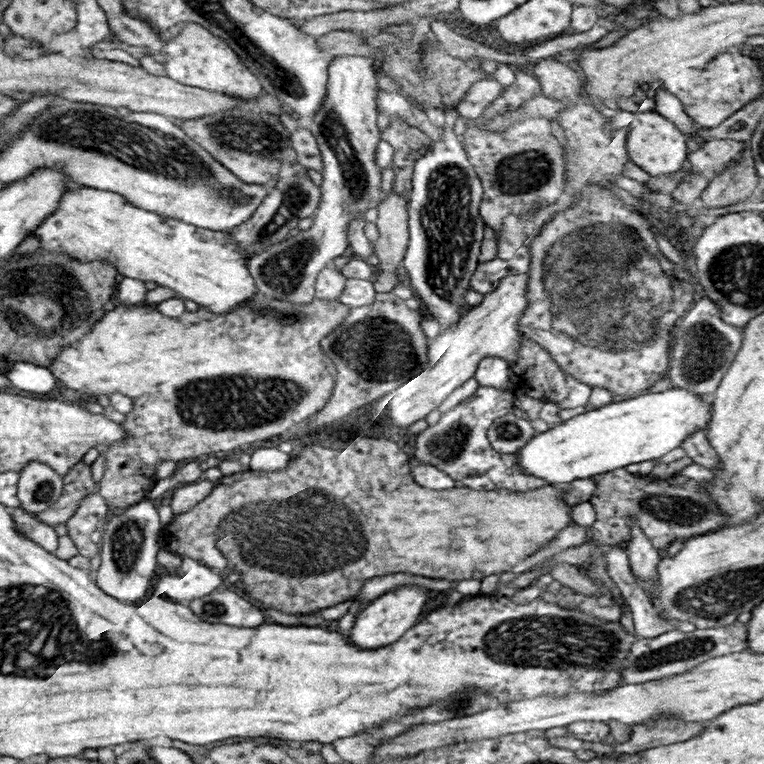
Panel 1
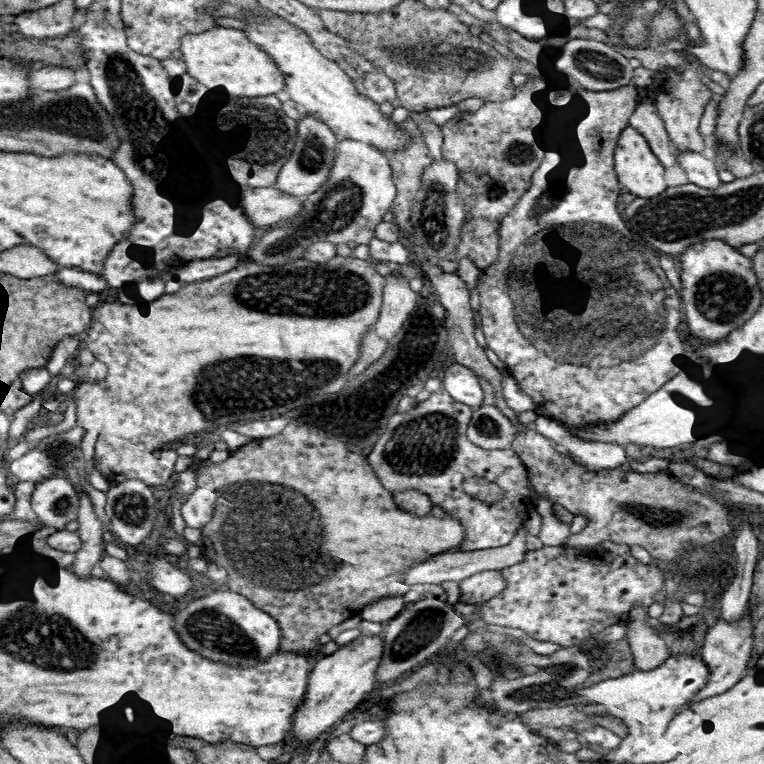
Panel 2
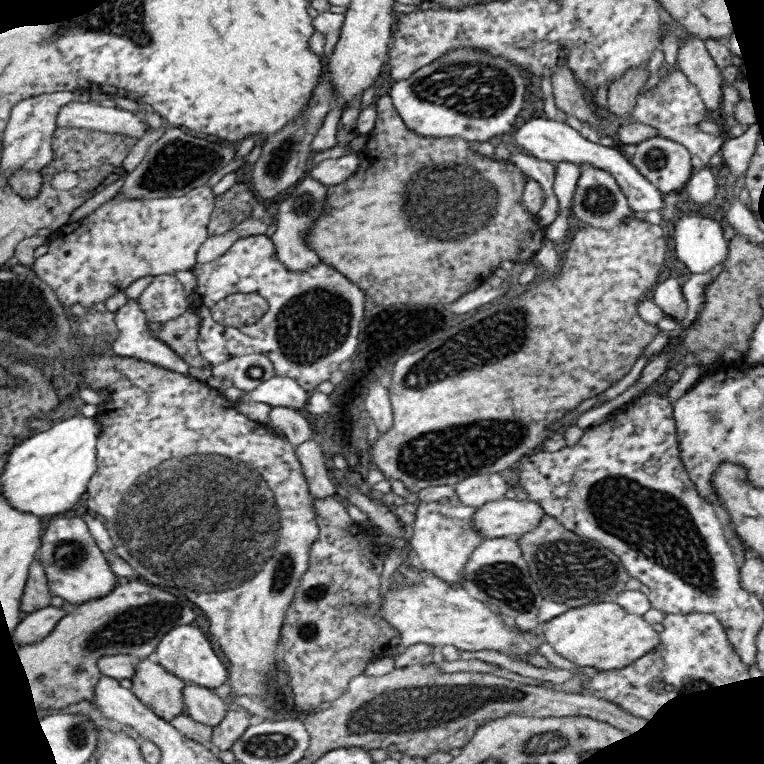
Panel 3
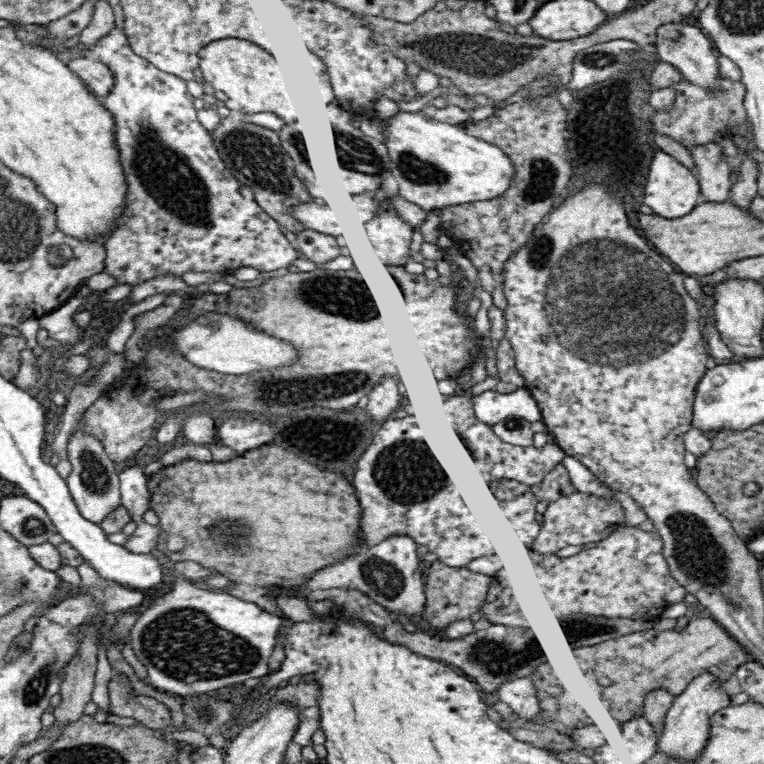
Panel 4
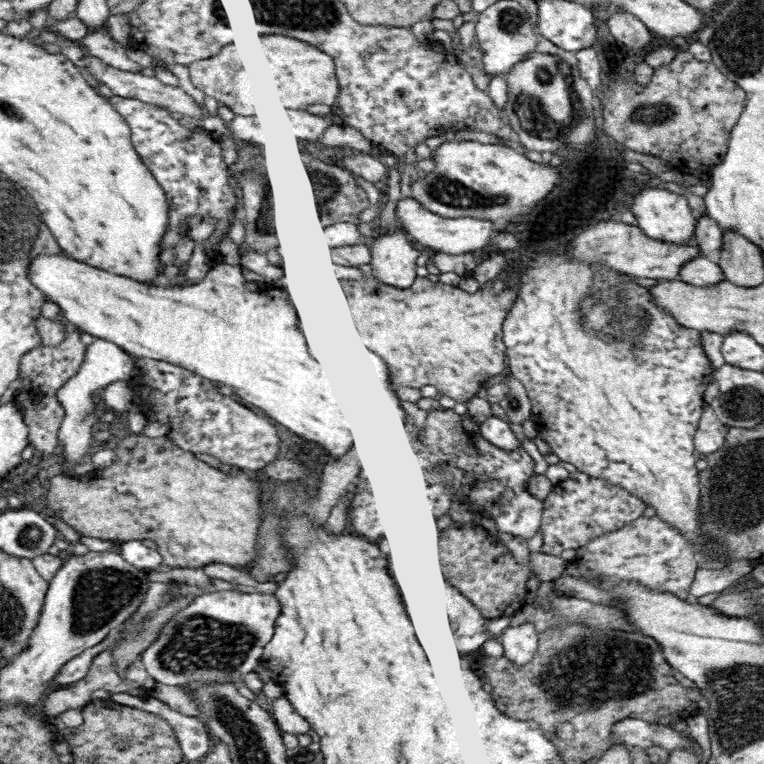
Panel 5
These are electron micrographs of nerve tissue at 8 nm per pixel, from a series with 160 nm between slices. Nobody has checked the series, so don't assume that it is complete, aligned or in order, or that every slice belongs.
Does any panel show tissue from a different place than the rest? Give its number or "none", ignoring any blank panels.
none

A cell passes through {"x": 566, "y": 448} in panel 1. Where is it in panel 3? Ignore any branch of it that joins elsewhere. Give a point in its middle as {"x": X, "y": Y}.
{"x": 48, "y": 473}

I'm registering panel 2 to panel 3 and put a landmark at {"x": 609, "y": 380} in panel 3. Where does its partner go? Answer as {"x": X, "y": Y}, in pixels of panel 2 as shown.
{"x": 155, "y": 306}

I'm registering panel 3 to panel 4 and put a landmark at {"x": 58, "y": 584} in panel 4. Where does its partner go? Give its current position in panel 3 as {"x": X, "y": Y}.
{"x": 610, "y": 105}

